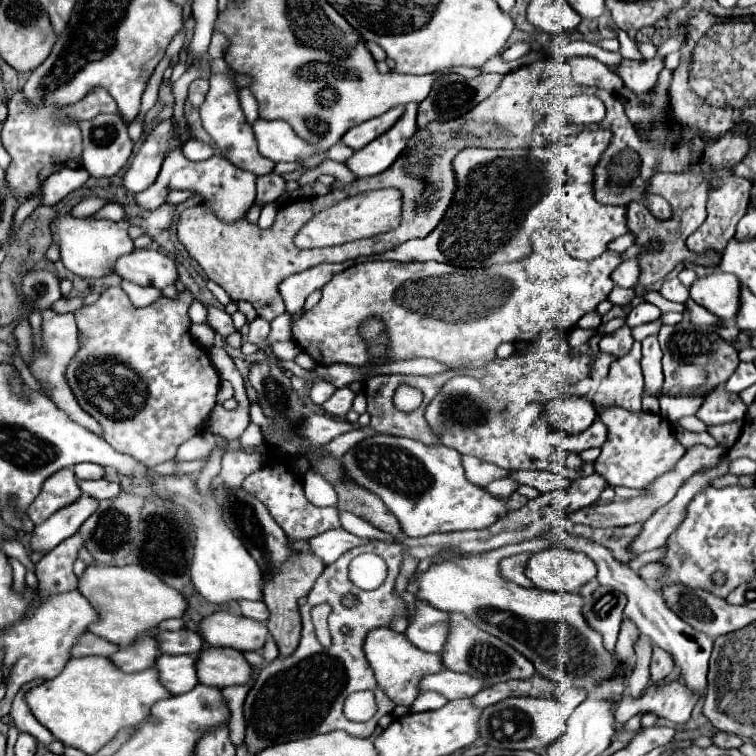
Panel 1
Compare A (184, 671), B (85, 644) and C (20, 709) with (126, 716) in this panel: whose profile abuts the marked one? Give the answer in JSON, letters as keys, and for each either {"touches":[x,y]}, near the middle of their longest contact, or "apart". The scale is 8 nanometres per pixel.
{"A":{"touches":[160,681]},"B":{"touches":[90,655]},"C":{"touches":[33,714]}}

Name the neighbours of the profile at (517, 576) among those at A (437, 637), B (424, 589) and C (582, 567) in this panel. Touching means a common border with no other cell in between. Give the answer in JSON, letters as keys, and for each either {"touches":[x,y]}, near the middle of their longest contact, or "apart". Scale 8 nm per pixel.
{"A":"apart","B":{"touches":[505,578]},"C":{"touches":[524,569]}}

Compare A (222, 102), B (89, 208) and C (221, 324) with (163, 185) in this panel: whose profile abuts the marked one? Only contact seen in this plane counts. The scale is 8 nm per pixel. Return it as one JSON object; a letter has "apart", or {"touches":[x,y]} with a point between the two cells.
{"A":{"touches":[237,166]},"B":"apart","C":"apart"}

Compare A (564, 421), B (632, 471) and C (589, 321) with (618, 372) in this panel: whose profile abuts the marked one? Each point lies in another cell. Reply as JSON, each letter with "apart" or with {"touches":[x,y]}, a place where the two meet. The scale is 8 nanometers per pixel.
{"A":{"touches":[594,407]},"B":{"touches":[620,407]},"C":"apart"}

